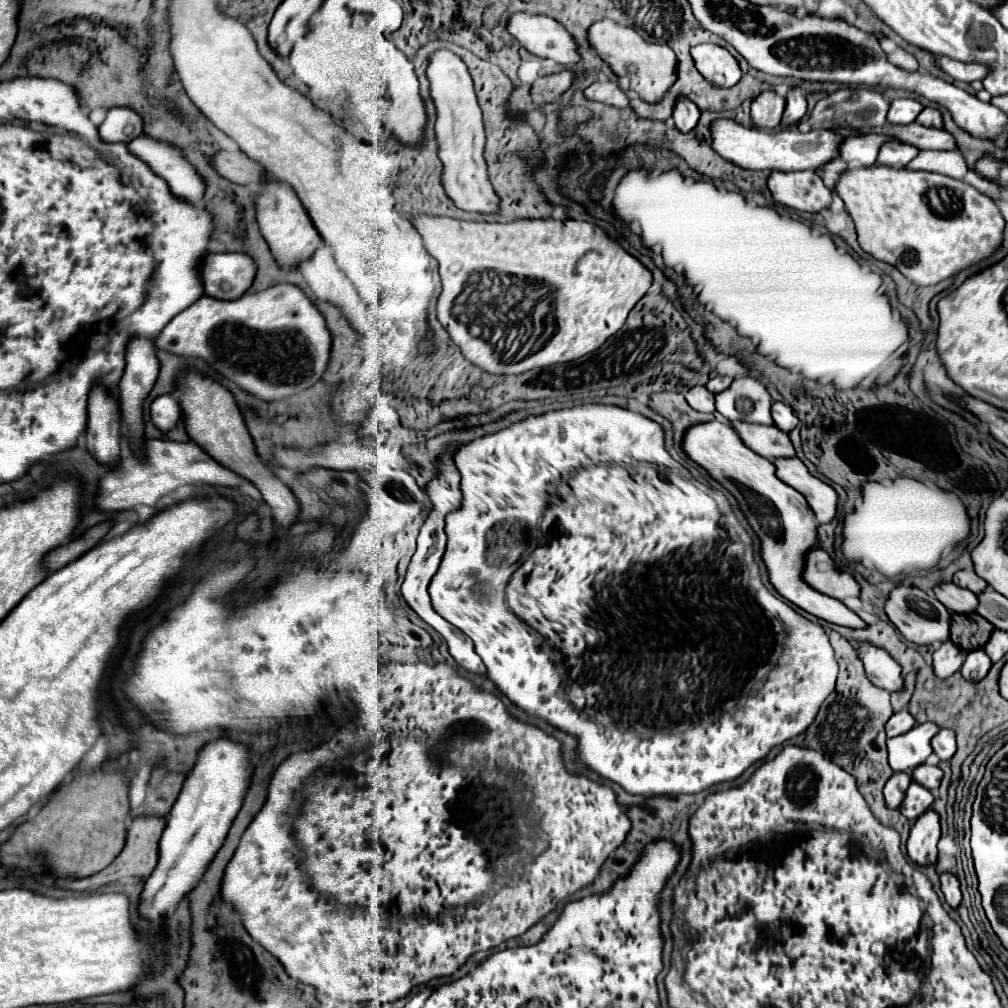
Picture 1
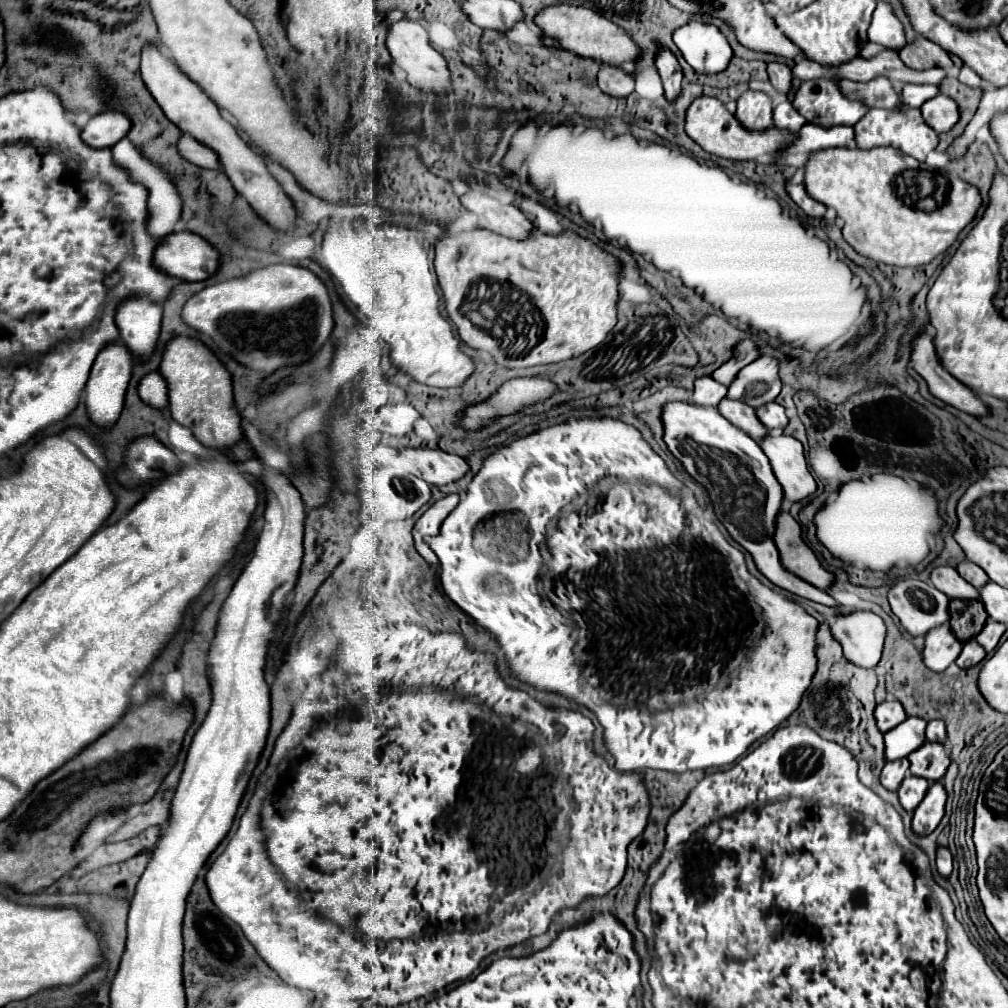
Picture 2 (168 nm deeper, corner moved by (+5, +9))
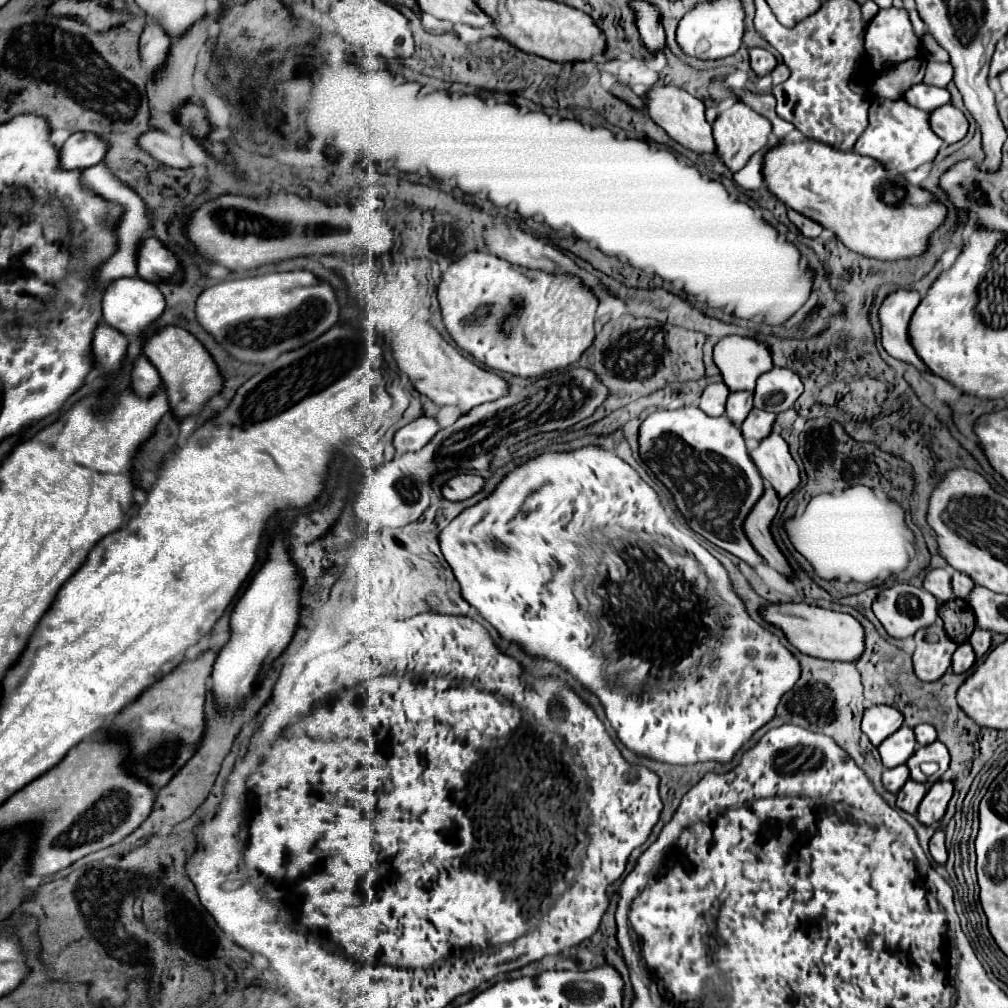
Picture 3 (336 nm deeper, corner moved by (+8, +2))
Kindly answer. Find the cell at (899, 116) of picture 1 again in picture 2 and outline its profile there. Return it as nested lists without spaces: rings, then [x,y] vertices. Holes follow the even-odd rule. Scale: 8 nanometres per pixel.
[[[904,85],[900,101],[906,107],[920,107],[924,105],[928,99],[938,95],[938,87],[936,85]]]

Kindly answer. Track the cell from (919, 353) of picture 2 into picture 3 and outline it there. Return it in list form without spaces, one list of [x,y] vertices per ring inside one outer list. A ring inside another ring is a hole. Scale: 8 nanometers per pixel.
[[[897,290],[883,300],[879,308],[881,344],[893,358],[911,362],[919,370],[927,370],[925,364],[915,354],[907,336],[911,312],[917,308],[919,302],[921,302],[921,296],[915,290]]]

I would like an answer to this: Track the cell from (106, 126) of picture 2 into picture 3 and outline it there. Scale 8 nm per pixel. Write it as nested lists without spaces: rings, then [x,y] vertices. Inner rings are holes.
[[[77,132],[59,148],[59,166],[63,170],[83,170],[103,160],[107,144],[91,132]]]

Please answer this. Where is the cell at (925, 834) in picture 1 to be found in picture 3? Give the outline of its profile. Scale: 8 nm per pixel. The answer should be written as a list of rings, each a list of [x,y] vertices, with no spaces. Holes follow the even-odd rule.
[[[939,780],[935,782],[927,796],[923,798],[921,806],[919,806],[919,820],[925,824],[925,826],[931,826],[933,822],[939,822],[947,810],[947,804],[953,796],[953,782],[951,780]]]

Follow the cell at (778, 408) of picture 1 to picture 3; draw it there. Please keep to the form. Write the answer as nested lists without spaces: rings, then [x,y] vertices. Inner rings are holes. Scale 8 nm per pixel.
[[[753,408],[753,410],[749,412],[749,416],[747,416],[747,420],[743,420],[741,430],[743,430],[743,436],[745,436],[745,438],[763,440],[763,438],[771,432],[773,424],[775,424],[775,414]]]

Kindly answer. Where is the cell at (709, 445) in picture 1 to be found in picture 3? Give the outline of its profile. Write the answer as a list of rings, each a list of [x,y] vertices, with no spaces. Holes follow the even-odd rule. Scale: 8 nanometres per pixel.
[[[695,406],[653,412],[639,426],[639,456],[651,468],[653,476],[657,480],[661,480],[663,486],[671,492],[677,510],[687,520],[687,524],[693,532],[701,534],[705,540],[727,550],[729,554],[745,560],[749,566],[763,562],[763,558],[759,558],[759,554],[753,550],[747,536],[743,534],[743,520],[745,520],[747,512],[753,508],[753,504],[759,500],[759,496],[763,494],[763,480],[761,480],[753,460],[747,454],[741,430],[735,424],[731,424],[731,420],[727,420],[727,416],[711,418]],[[683,490],[685,492],[693,490],[691,500],[687,500],[687,494]],[[699,496],[703,496],[701,502],[699,502]]]

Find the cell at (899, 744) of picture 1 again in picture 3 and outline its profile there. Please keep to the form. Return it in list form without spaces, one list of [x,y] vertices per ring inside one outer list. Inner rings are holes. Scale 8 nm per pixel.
[[[901,726],[893,736],[881,742],[879,754],[887,768],[895,768],[907,762],[907,758],[915,752],[915,746],[917,746],[917,740],[913,730],[909,726]]]

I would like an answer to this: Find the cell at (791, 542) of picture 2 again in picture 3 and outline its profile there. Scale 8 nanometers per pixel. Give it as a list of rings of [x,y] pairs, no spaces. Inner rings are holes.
[[[765,484],[759,504],[755,504],[755,508],[751,508],[751,512],[747,514],[747,520],[743,520],[743,532],[747,532],[747,540],[751,540],[751,546],[771,568],[775,568],[783,576],[789,576],[791,568],[785,556],[775,546],[773,536],[769,532],[769,524],[777,514],[777,506],[779,506],[777,492],[769,484]]]

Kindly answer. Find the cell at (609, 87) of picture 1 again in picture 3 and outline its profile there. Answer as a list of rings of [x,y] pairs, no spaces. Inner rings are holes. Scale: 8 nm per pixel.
[[[633,56],[625,62],[623,60],[605,62],[605,70],[609,70],[619,82],[623,82],[627,86],[641,84],[641,86],[651,88],[659,80],[659,74],[655,70],[647,68],[647,60],[643,56]]]

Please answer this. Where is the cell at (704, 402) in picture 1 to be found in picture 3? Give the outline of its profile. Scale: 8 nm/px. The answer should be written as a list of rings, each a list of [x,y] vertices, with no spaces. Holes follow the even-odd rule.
[[[719,382],[719,384],[709,384],[703,394],[701,394],[701,402],[699,408],[707,414],[707,416],[723,416],[725,414],[725,400],[729,396],[729,388]]]

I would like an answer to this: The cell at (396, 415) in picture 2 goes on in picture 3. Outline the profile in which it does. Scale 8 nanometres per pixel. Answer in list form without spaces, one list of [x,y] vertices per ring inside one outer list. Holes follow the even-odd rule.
[[[421,416],[421,418],[413,420],[411,424],[403,426],[401,430],[397,430],[397,434],[393,438],[393,446],[397,452],[415,452],[415,450],[423,448],[439,430],[441,428],[435,418]]]

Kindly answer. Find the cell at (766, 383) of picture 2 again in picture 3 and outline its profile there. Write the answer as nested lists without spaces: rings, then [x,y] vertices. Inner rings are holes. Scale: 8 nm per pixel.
[[[773,368],[757,380],[755,408],[779,414],[789,410],[803,394],[803,382],[799,374],[789,368]]]

